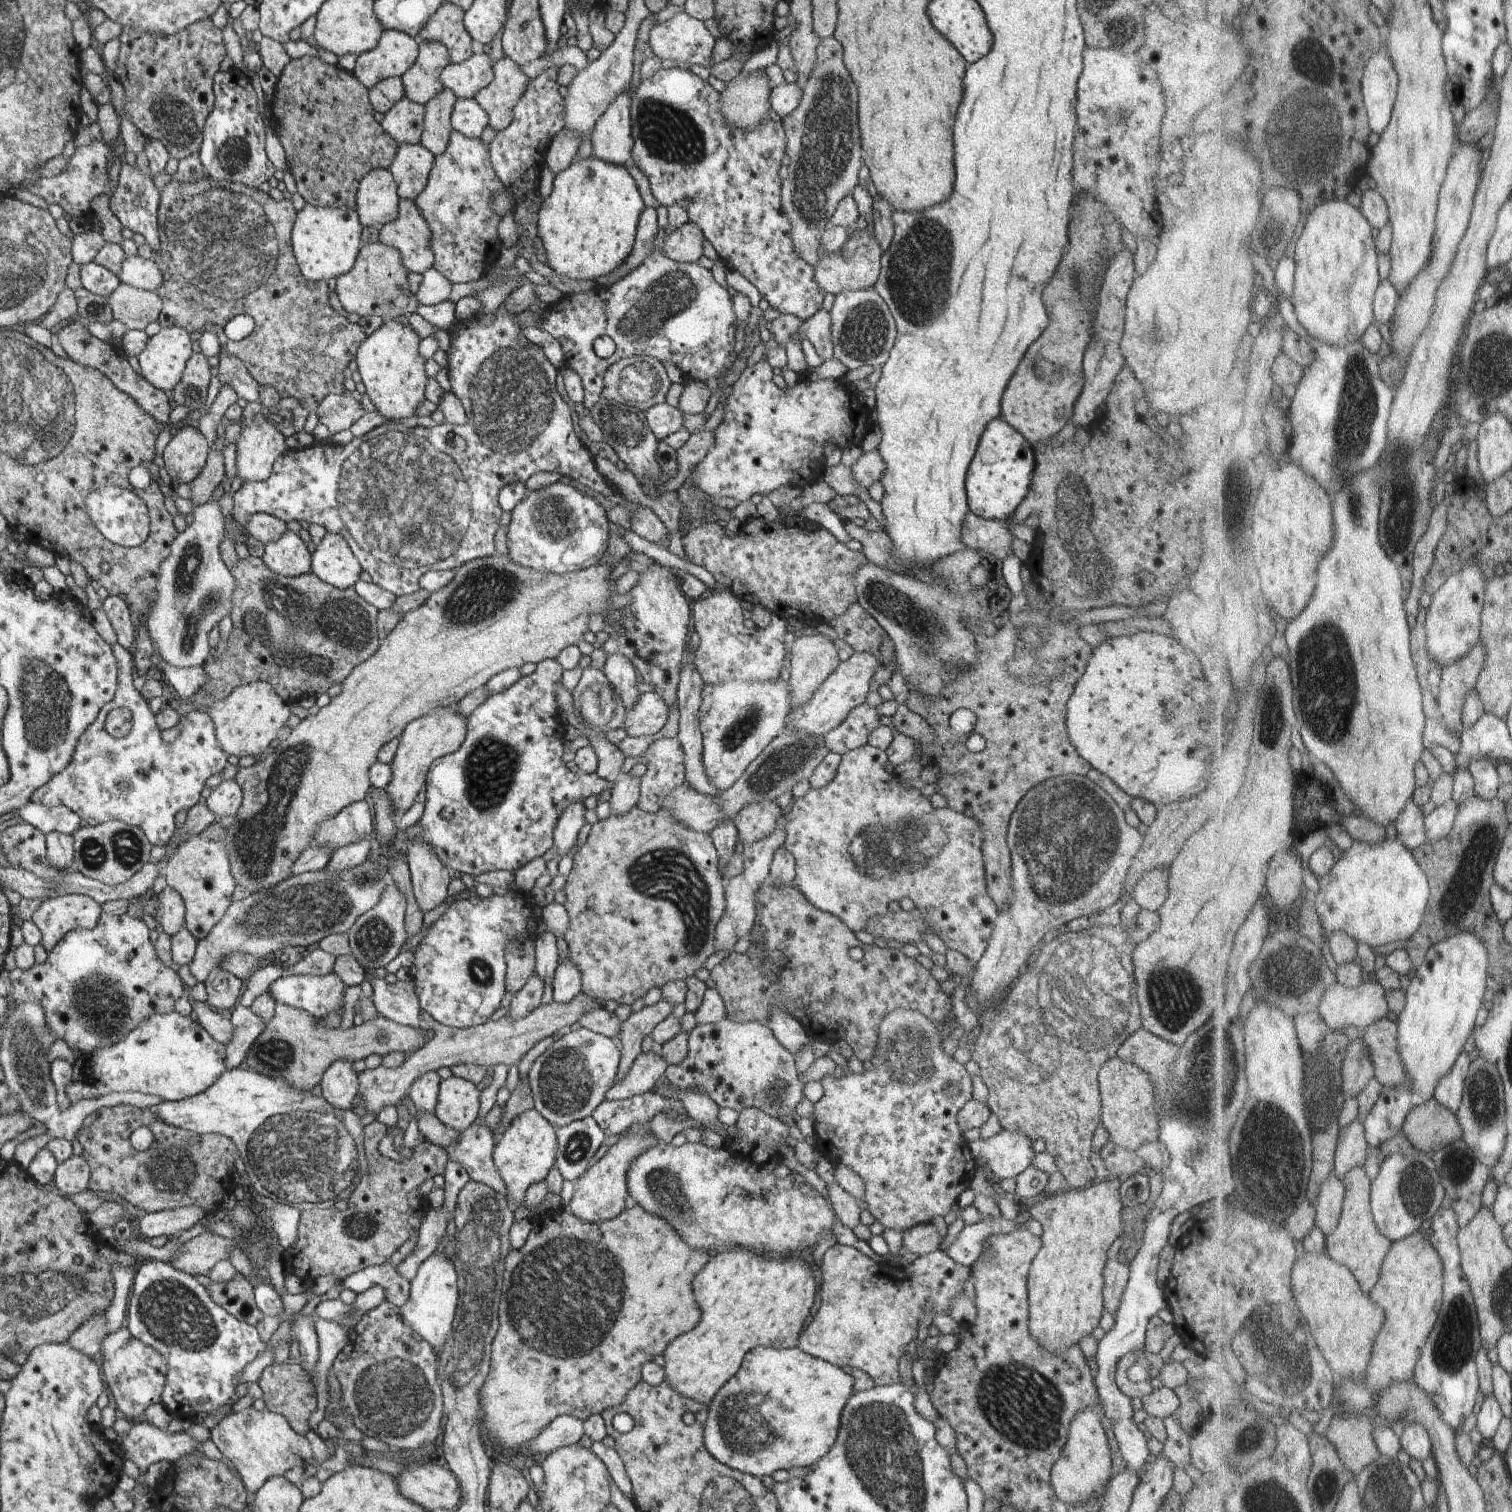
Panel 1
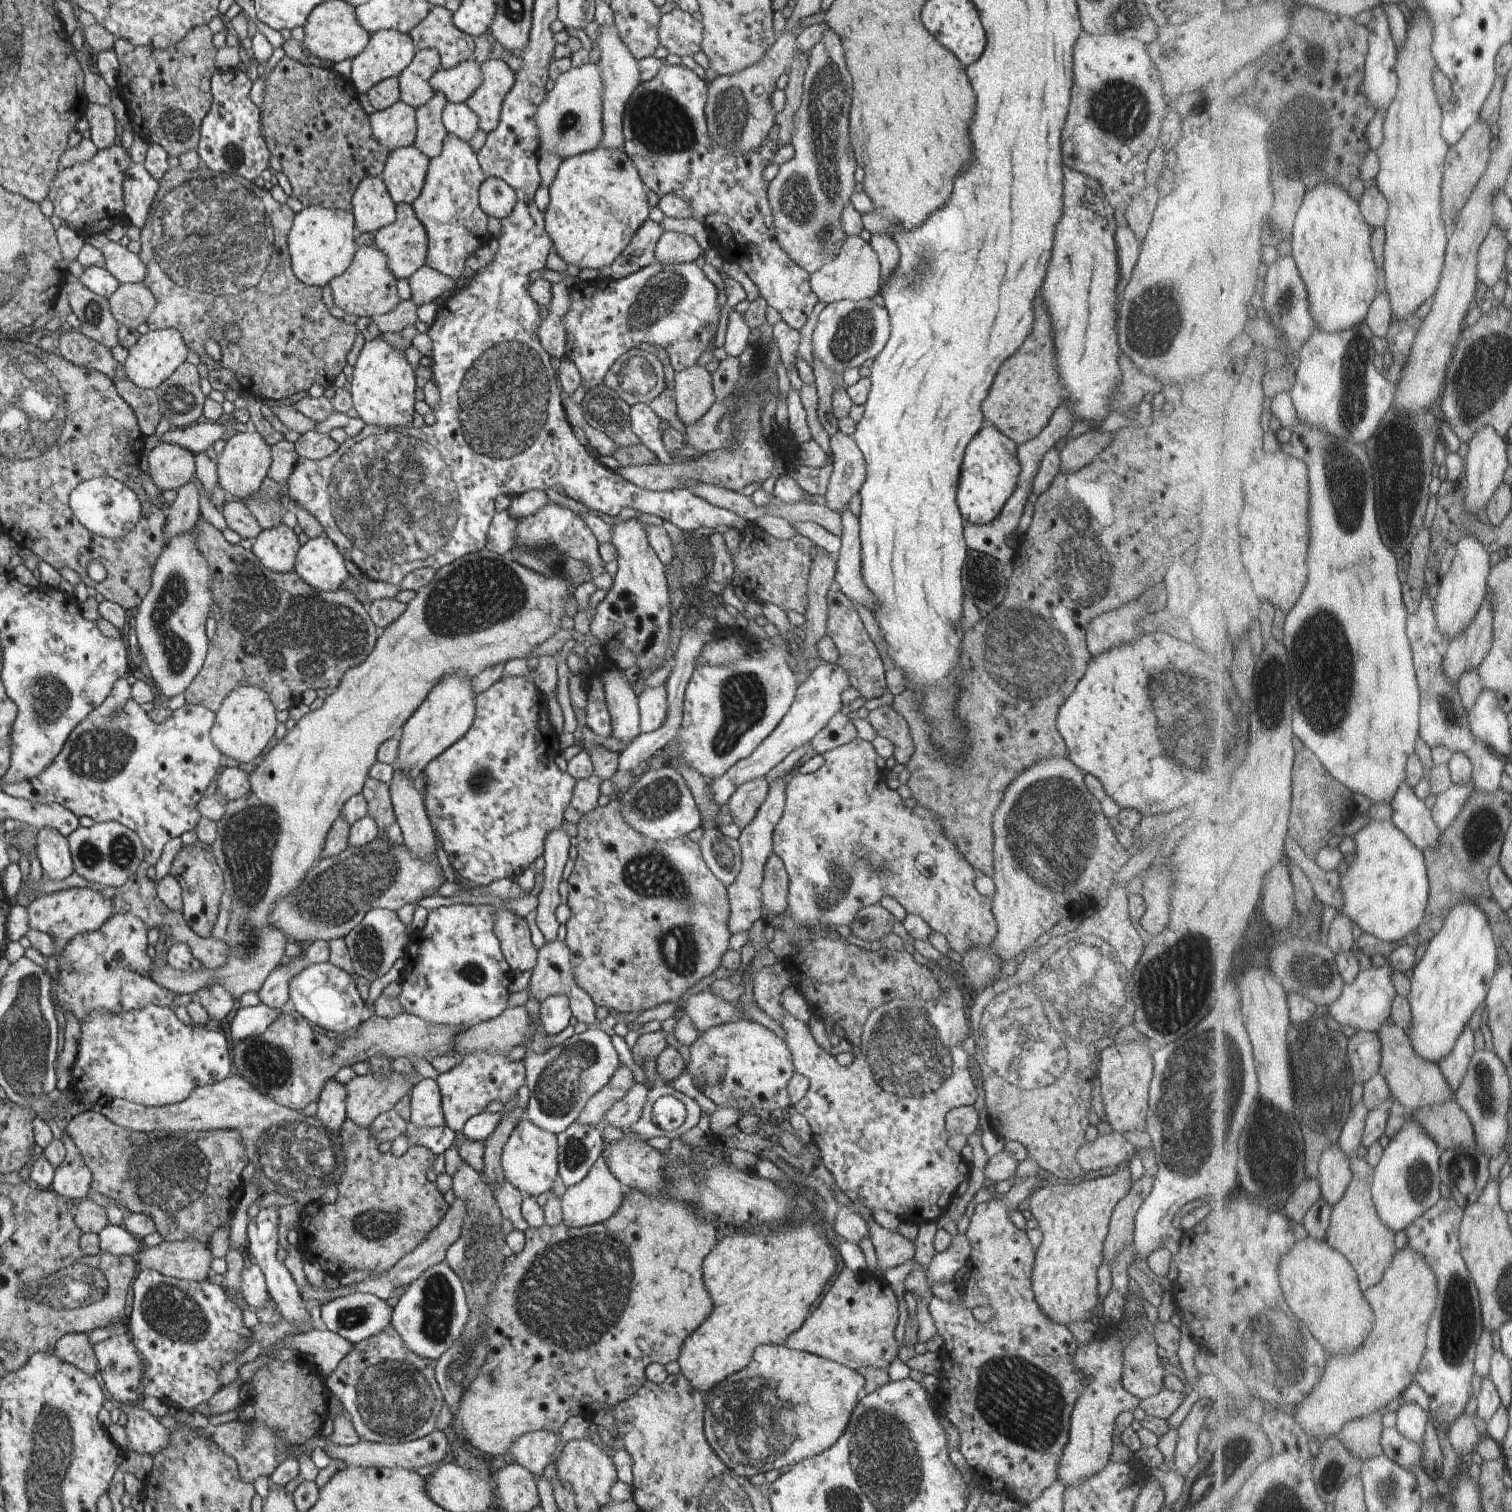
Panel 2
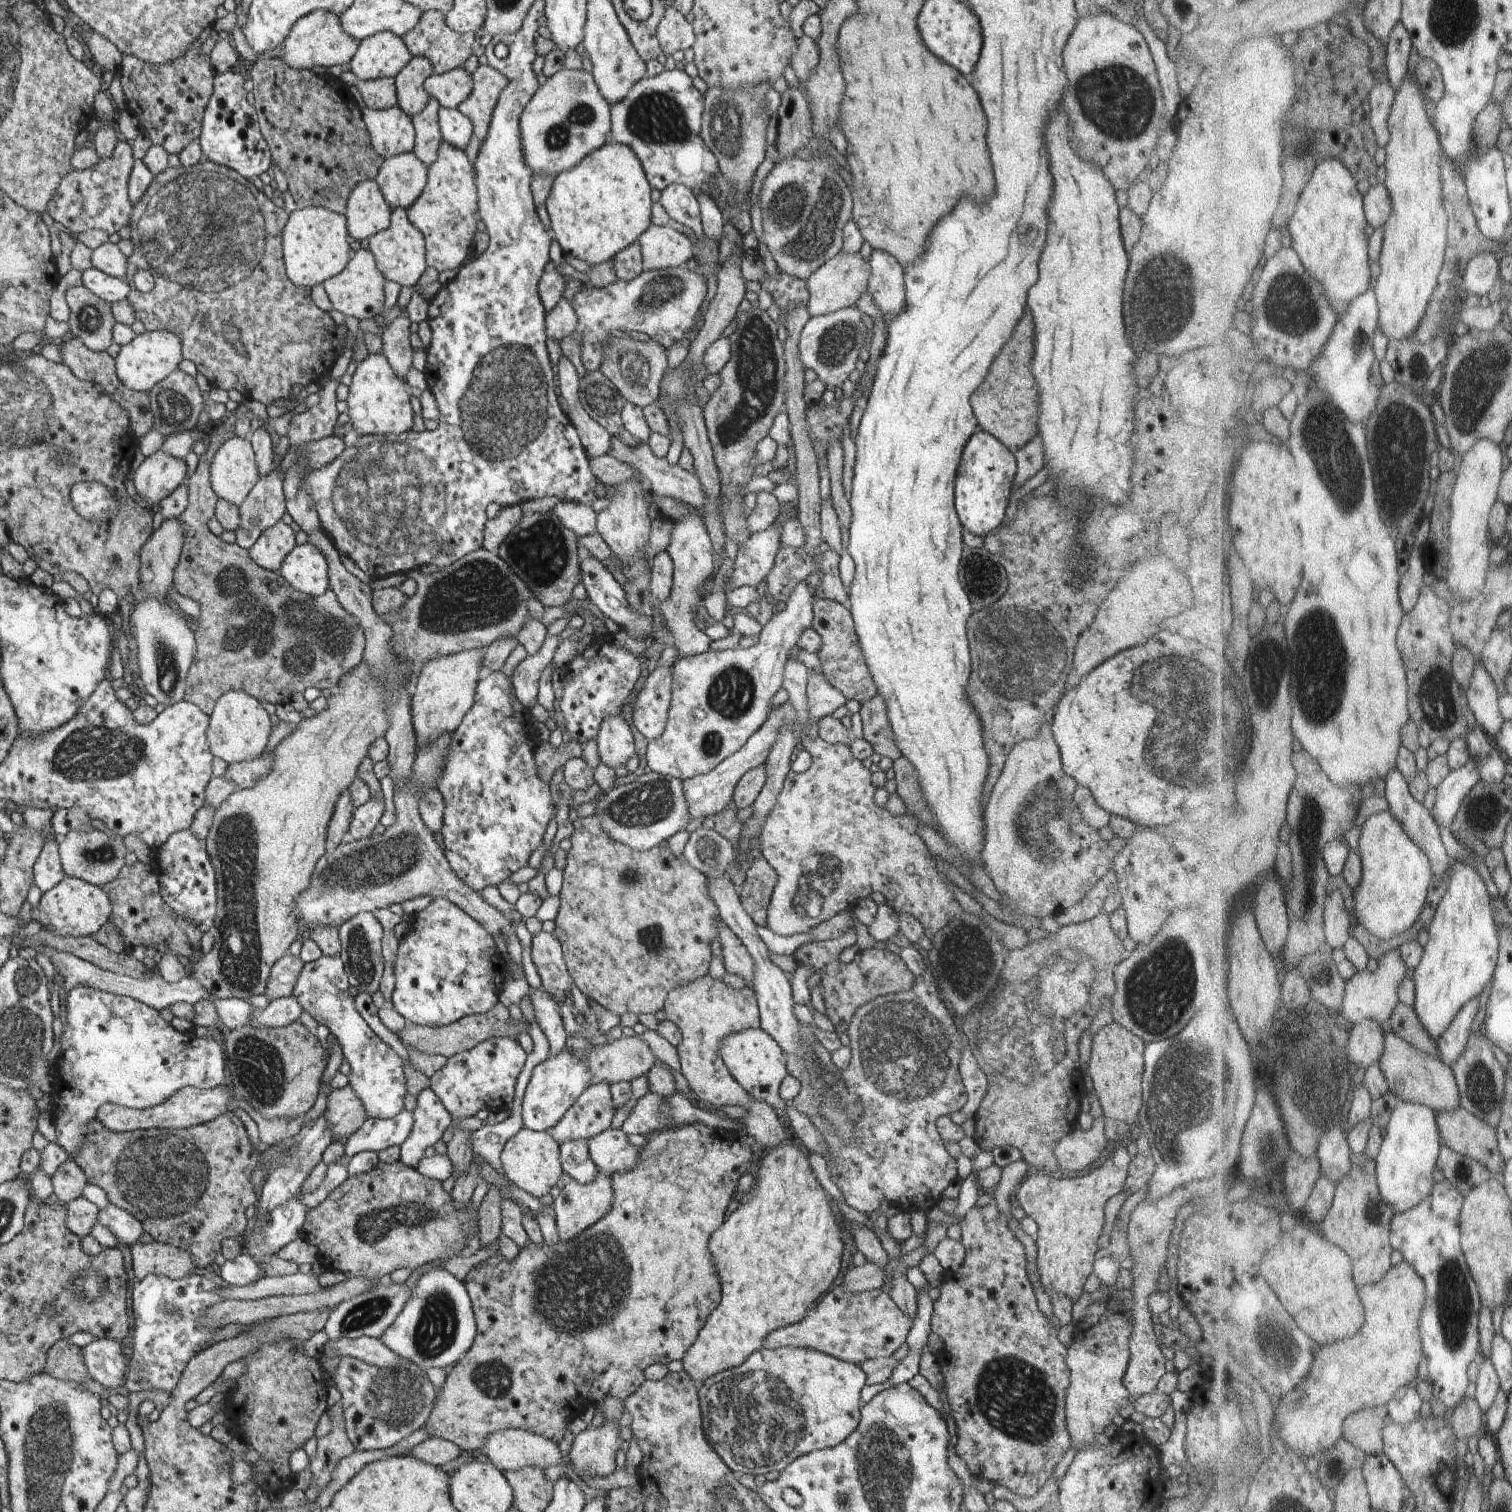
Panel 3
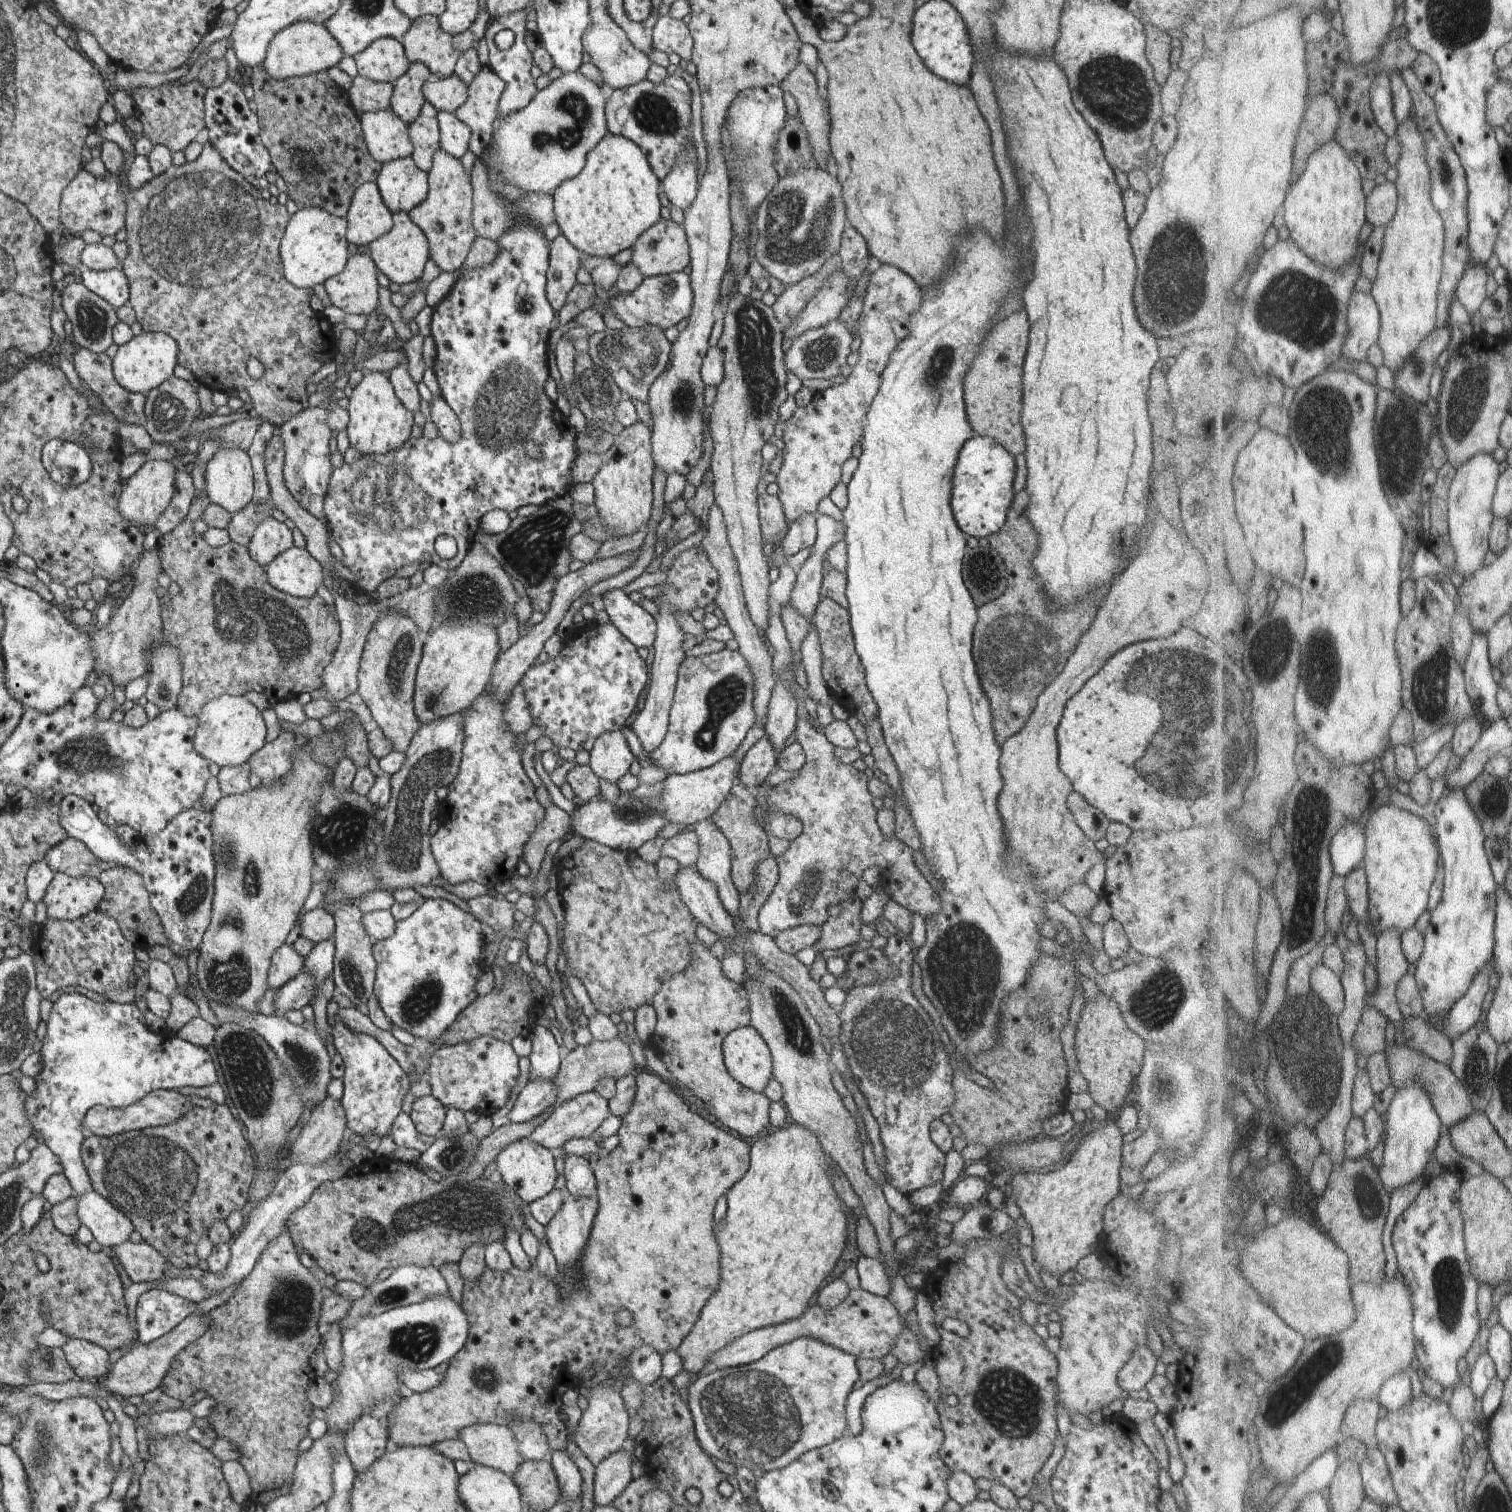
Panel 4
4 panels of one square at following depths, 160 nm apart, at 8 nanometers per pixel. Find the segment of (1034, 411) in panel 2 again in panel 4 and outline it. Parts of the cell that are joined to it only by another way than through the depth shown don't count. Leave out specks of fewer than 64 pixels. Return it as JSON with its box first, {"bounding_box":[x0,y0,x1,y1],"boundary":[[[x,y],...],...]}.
{"bounding_box":[963,312,1027,455],"boundary":[[[1013,312],[990,329],[981,342],[979,358],[973,358],[971,372],[963,380],[965,418],[973,435],[991,438],[1011,455],[1023,452],[1023,432],[1019,426],[1021,412],[1021,362],[1027,346],[1025,312]]]}

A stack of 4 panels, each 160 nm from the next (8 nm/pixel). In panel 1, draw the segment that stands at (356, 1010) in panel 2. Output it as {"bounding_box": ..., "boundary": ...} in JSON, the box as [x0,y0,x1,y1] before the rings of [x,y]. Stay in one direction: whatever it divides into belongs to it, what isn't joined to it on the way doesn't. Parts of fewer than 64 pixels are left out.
{"bounding_box":[266,973,344,1021],"boundary":[[[330,973],[325,976],[289,975],[279,977],[266,992],[275,1003],[306,1010],[317,1021],[329,1013],[341,1012],[344,984]]]}

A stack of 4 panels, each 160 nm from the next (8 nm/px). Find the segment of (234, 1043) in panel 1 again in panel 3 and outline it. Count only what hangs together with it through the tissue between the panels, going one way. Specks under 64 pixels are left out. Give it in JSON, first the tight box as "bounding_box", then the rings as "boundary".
{"bounding_box":[250,994,302,1028],"boundary":[[[293,994],[286,998],[275,998],[269,1001],[265,1008],[252,1009],[250,1011],[250,1026],[259,1028],[278,1028],[285,1027],[298,1021],[302,1009],[299,1002],[295,1001]]]}

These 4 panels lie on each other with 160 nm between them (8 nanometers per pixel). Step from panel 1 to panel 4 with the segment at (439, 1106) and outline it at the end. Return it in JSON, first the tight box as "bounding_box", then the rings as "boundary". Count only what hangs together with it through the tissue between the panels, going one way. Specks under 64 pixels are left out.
{"bounding_box":[426,1036,519,1115],"boundary":[[[479,1036],[469,1042],[443,1045],[429,1056],[426,1082],[433,1096],[443,1107],[492,1115],[509,1100],[519,1075],[515,1052],[509,1043],[489,1036]]]}

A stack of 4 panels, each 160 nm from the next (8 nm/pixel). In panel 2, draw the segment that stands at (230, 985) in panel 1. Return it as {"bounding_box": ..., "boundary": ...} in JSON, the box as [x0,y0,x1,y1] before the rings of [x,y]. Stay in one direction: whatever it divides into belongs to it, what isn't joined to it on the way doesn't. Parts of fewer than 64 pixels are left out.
{"bounding_box":[194,984,237,1021],"boundary":[[[219,984],[197,990],[194,999],[205,1010],[209,1020],[213,1021],[229,1019],[237,1006],[233,996]]]}

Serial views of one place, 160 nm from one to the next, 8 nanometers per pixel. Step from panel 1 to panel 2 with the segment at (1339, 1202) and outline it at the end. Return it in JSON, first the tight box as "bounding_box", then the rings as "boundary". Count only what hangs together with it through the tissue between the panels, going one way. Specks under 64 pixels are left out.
{"bounding_box":[1318,1146,1353,1206],"boundary":[[[1340,1146],[1327,1148],[1321,1158],[1318,1178],[1321,1182],[1322,1197],[1327,1200],[1327,1204],[1337,1206],[1347,1193],[1353,1178],[1352,1156],[1346,1154]]]}

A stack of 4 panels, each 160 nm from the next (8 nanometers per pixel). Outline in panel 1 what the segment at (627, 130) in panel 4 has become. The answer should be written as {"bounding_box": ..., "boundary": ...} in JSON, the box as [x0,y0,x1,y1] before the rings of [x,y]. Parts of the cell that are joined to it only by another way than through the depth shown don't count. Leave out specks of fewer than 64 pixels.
{"bounding_box":[630,67,826,321],"boundary":[[[671,67],[668,69],[660,68],[649,78],[642,79],[630,98],[630,131],[632,138],[630,162],[633,162],[647,177],[650,193],[660,205],[666,207],[679,205],[685,208],[689,222],[695,223],[702,230],[704,238],[709,240],[711,246],[716,250],[718,258],[727,268],[733,268],[733,270],[739,272],[741,276],[745,276],[745,278],[755,286],[759,294],[768,302],[771,308],[778,310],[781,315],[790,314],[804,321],[821,308],[821,300],[823,300],[826,292],[820,289],[820,286],[815,282],[814,267],[808,262],[805,262],[794,249],[794,244],[789,236],[790,222],[780,207],[780,186],[782,185],[782,181],[777,175],[777,170],[779,170],[781,166],[781,158],[783,158],[786,148],[782,124],[779,121],[765,118],[758,125],[751,128],[748,135],[746,135],[743,130],[735,127],[731,128],[724,121],[724,116],[722,115],[718,101],[719,95],[720,94],[715,91],[706,80],[702,80],[689,69],[682,70],[679,67]]]}

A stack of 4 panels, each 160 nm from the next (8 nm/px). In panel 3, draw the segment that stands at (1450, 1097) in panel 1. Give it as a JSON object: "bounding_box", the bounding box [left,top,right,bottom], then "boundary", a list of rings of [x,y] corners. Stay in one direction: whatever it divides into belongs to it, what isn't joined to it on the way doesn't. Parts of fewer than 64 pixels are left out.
{"bounding_box":[1437,997,1479,1067],"boundary":[[[1479,997],[1467,1003],[1462,1012],[1452,1022],[1450,1029],[1438,1040],[1437,1056],[1452,1067],[1458,1063],[1469,1048],[1473,1034],[1473,1022],[1479,1014]]]}

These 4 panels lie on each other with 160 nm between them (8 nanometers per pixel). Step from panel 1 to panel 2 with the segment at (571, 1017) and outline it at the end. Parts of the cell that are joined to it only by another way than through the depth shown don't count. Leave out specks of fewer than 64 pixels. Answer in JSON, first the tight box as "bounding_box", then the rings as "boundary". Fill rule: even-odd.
{"bounding_box":[345,1006,542,1128],"boundary":[[[508,1006],[498,1016],[461,1030],[453,1038],[454,1052],[451,1054],[461,1057],[469,1054],[469,1052],[473,1052],[473,1050],[487,1050],[488,1052],[508,1054],[513,1046],[525,1045],[529,1038],[534,1038],[541,1034],[542,1030],[538,1022],[538,1014],[525,1012],[523,1006]],[[391,1071],[389,1076],[371,1076],[371,1074],[356,1075],[345,1084],[345,1118],[348,1118],[358,1128],[367,1128],[379,1118],[379,1114],[393,1109],[395,1103],[412,1088],[409,1076]]]}

